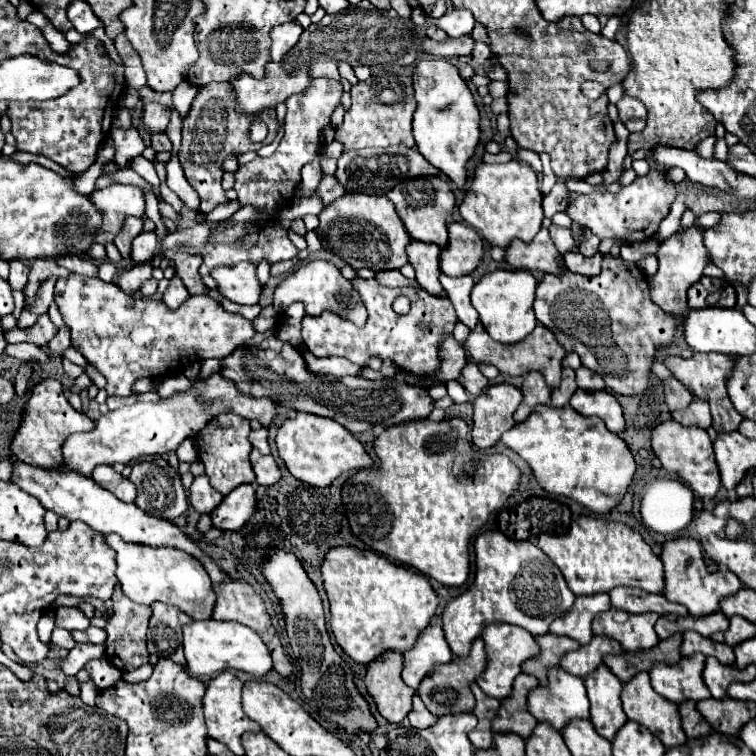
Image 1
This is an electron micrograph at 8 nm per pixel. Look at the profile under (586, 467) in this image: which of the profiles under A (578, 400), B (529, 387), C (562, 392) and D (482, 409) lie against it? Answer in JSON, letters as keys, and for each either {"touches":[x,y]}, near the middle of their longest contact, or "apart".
{"A":{"touches":[595,416]},"B":{"touches":[531,411]},"C":{"touches":[556,406]},"D":{"touches":[506,430]}}

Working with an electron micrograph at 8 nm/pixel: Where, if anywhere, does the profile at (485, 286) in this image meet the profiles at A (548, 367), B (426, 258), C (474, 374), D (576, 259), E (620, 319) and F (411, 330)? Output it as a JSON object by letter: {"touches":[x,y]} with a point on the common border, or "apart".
{"A":{"touches":[502,342]},"B":"apart","C":"apart","D":"apart","E":{"touches":[533,302]},"F":"apart"}

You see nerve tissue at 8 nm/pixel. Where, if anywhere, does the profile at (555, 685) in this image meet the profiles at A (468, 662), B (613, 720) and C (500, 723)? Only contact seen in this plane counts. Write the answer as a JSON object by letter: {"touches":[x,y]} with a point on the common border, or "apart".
{"A":"apart","B":{"touches":[587,696]},"C":{"touches":[526,704]}}

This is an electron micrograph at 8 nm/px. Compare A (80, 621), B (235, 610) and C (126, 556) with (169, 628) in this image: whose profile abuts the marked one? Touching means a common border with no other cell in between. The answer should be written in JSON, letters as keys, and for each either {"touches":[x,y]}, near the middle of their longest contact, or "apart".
{"A":"apart","B":"apart","C":{"touches":[175,608]}}

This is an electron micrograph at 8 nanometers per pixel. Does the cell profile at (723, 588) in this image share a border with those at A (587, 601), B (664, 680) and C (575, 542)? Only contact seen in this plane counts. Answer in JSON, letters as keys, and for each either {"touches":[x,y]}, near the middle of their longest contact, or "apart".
{"A":"apart","B":"apart","C":{"touches":[663,573]}}

